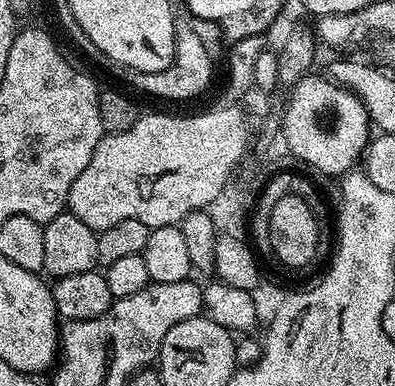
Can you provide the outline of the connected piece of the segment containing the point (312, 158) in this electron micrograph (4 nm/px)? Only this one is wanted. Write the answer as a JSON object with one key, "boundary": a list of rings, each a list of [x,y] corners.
{"boundary":[[[307,74],[297,85],[289,89],[288,99],[284,104],[282,116],[282,132],[285,147],[298,160],[303,160],[310,168],[315,168],[316,173],[328,177],[341,177],[349,173],[354,163],[363,159],[367,144],[372,139],[372,121],[366,108],[349,88],[335,84],[325,75],[314,76]]]}

